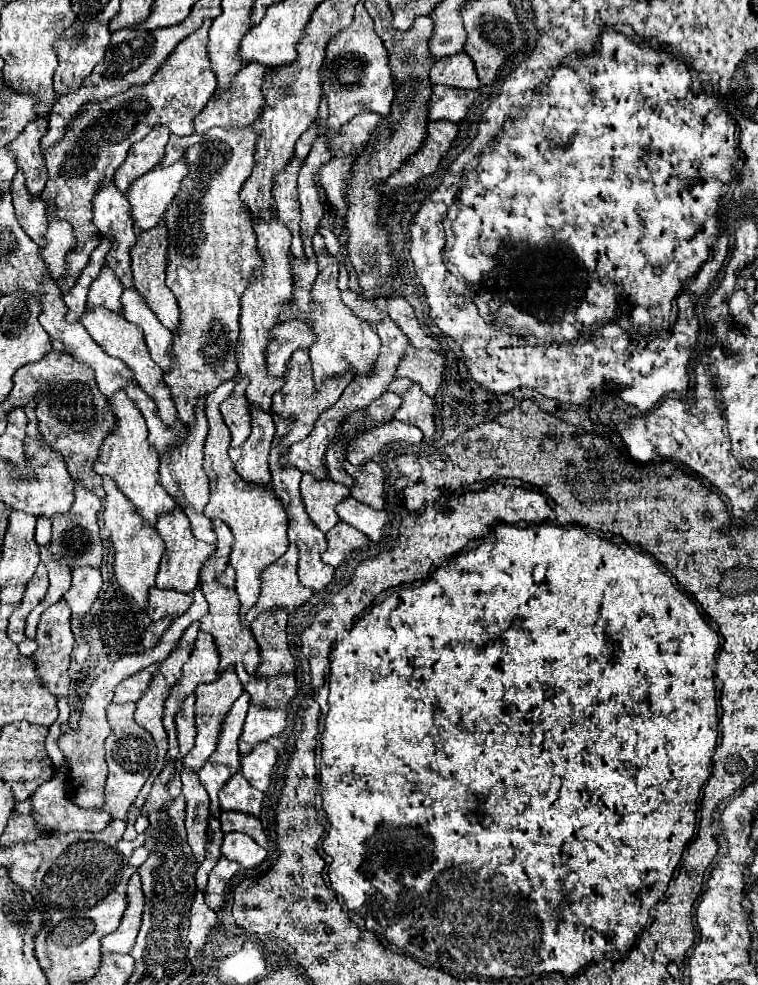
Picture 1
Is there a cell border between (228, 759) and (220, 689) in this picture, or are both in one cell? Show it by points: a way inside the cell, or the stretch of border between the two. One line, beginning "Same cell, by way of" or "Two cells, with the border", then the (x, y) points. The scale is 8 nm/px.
Two cells, with the border (198, 774), (216, 750), (225, 718), (228, 716), (229, 710), (232, 709), (232, 705), (242, 696), (244, 691)

